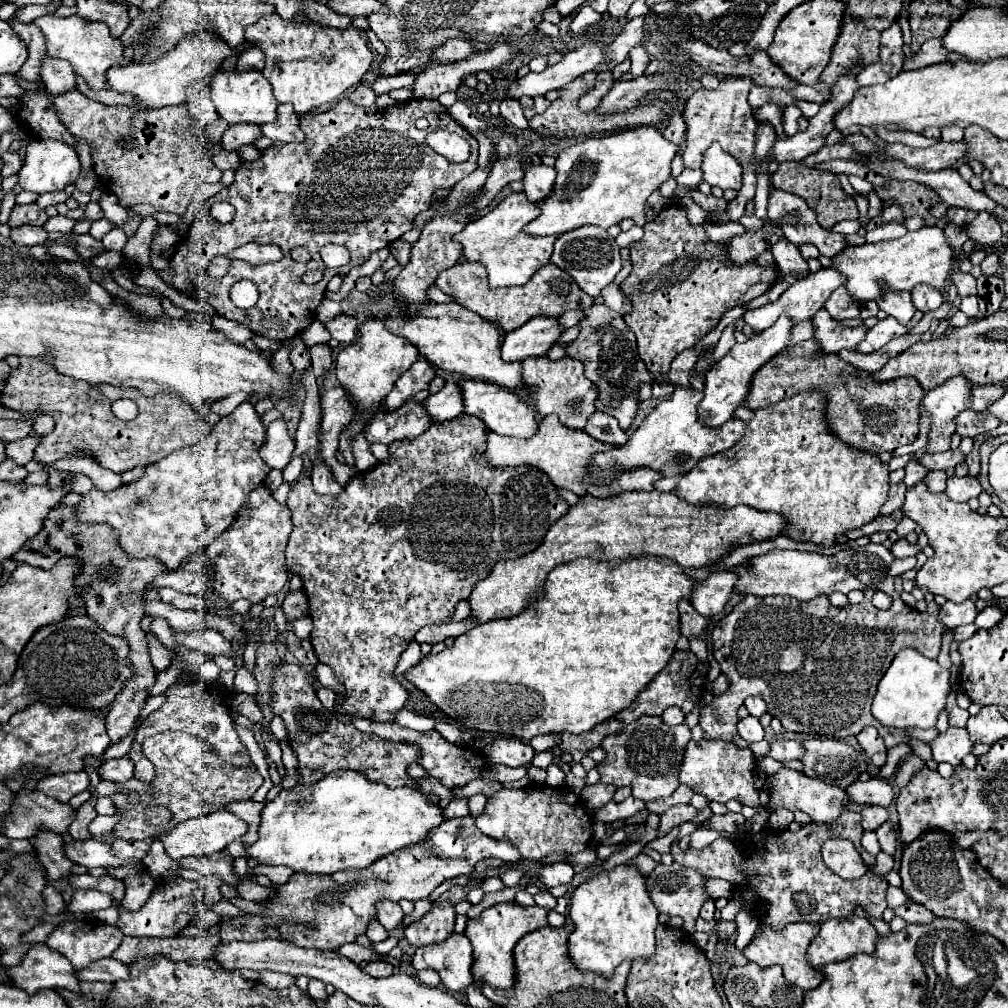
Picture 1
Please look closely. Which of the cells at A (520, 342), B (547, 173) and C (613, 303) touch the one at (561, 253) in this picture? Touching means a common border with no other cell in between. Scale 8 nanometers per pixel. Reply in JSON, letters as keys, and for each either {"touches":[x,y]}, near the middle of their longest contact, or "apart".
{"A":"apart","B":"apart","C":{"touches":[604,287]}}

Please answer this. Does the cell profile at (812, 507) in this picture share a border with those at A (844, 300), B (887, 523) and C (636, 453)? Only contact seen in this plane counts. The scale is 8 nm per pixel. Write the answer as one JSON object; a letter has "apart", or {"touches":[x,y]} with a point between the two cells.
{"A":"apart","B":{"touches":[862,525]},"C":{"touches":[718,453]}}

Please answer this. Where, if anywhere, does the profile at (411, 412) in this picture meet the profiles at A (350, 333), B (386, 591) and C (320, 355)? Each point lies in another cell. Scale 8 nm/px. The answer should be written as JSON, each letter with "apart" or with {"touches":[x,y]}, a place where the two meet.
{"A":"apart","B":{"touches":[412,437]},"C":"apart"}

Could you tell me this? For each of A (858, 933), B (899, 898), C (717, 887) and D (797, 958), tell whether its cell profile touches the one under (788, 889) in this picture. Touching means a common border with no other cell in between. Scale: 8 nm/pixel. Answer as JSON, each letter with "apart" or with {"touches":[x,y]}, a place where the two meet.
{"A":{"touches":[836,918]},"B":{"touches":[885,896]},"C":{"touches":[723,879]},"D":{"touches":[789,923]}}

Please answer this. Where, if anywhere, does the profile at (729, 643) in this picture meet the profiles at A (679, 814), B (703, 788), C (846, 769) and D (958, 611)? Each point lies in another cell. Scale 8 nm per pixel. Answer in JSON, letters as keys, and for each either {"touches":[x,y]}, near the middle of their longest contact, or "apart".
{"A":"apart","B":{"touches":[717,740]},"C":{"touches":[831,737]},"D":{"touches":[939,620]}}

